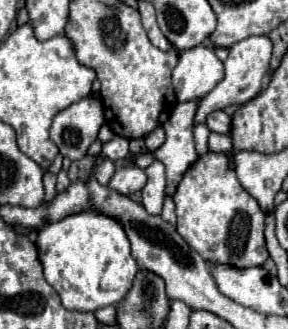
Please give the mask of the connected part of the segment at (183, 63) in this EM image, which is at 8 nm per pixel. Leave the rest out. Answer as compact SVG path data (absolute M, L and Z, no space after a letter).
M198 45L198 47L192 47L184 53L180 53L178 65L172 71L172 85L174 85L178 101L190 101L190 99L198 99L198 97L208 95L208 91L212 91L212 87L216 87L216 83L222 77L224 77L224 65L216 57L214 49L206 47L206 45Z

